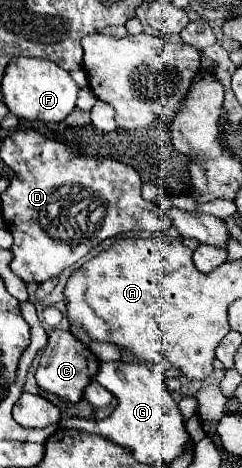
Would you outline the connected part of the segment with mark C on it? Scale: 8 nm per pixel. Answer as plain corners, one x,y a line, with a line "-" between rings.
53,329
49,333
47,345
43,349
43,355
41,355
35,379
37,379
41,389
59,395
65,401
77,403
83,397
85,387
93,381
97,371
99,371
99,359
89,351
87,345
83,345
71,331

